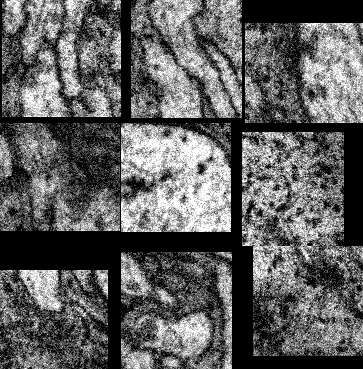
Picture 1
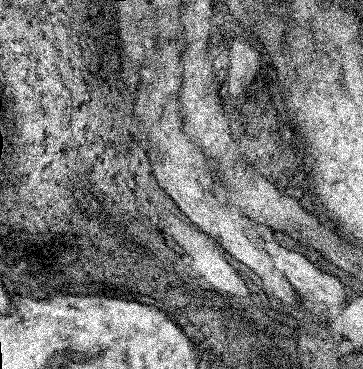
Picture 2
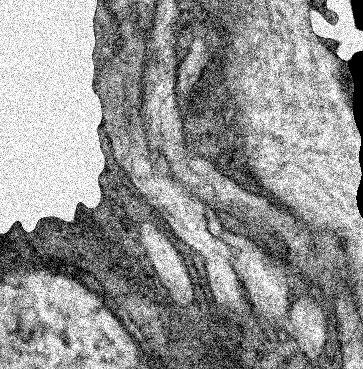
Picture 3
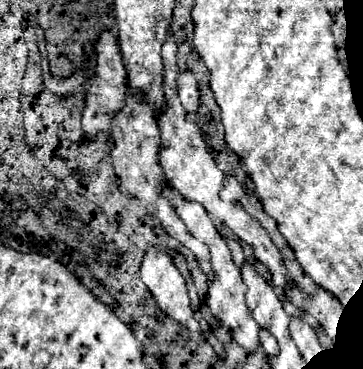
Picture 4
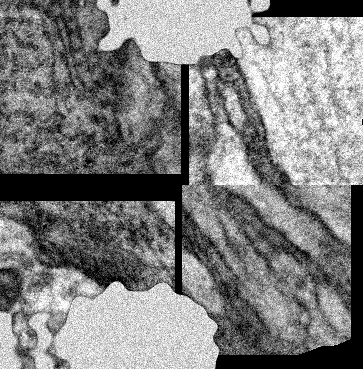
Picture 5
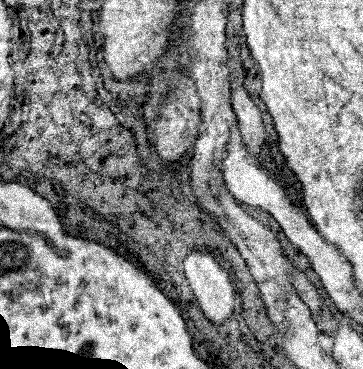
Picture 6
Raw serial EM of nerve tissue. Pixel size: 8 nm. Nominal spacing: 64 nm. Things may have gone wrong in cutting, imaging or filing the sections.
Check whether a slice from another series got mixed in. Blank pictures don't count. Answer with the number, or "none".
none

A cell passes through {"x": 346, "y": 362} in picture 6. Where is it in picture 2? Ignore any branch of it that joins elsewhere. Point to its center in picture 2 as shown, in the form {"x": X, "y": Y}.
{"x": 359, "y": 322}

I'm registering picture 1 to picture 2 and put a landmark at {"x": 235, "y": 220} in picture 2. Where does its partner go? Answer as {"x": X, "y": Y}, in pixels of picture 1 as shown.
{"x": 221, "y": 69}

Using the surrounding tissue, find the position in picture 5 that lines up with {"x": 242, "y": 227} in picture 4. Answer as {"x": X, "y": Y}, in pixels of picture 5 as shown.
{"x": 259, "y": 197}

